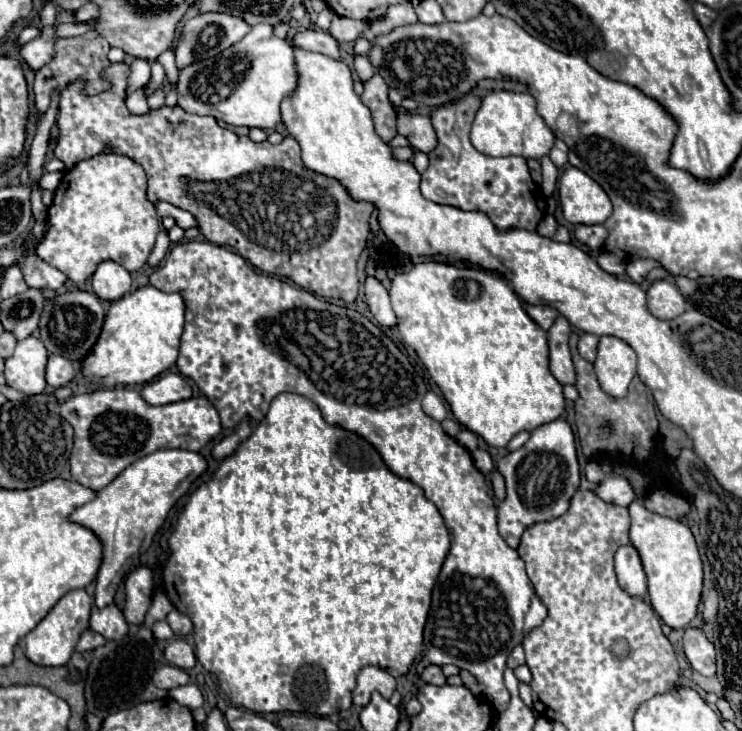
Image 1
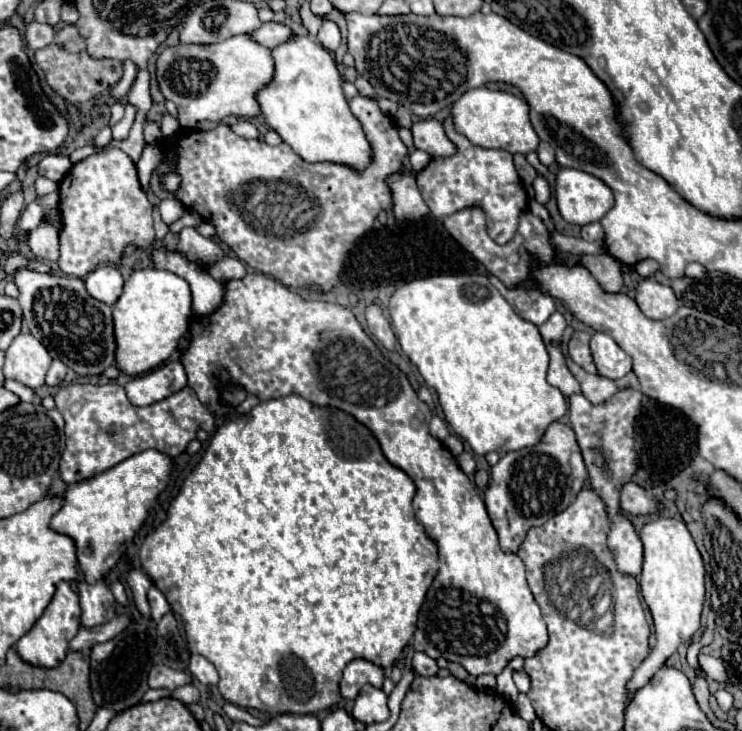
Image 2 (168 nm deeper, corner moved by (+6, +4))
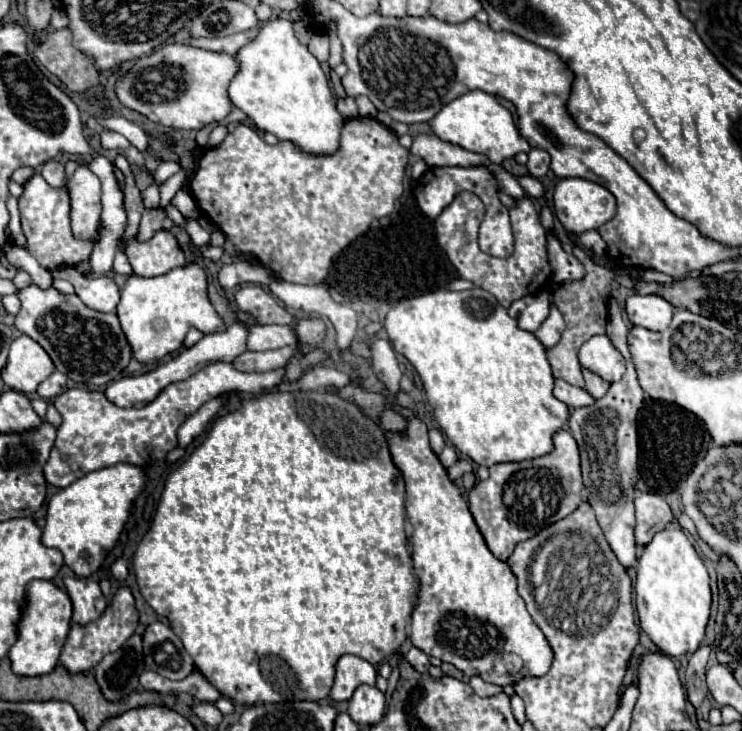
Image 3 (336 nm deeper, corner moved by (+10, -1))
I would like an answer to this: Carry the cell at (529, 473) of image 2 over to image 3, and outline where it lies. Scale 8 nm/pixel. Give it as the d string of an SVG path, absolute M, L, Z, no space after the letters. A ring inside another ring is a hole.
M560 430L554 436L554 452L542 458L490 466L490 478L476 482L468 494L468 506L474 522L484 536L486 546L498 560L508 560L514 546L532 538L546 526L572 514L582 502L580 454L574 436Z

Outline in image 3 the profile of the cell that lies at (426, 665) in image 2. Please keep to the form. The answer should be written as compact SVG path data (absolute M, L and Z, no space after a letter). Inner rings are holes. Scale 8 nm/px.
M410 648L410 652L406 654L406 658L408 658L408 662L410 662L418 672L428 672L430 662L428 662L428 656L426 656L422 650Z

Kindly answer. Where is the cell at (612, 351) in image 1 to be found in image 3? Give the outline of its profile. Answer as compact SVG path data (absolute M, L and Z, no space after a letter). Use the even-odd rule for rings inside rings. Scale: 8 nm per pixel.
M592 336L588 342L582 344L578 352L580 366L598 374L606 382L618 382L626 372L622 354L614 348L608 336Z

